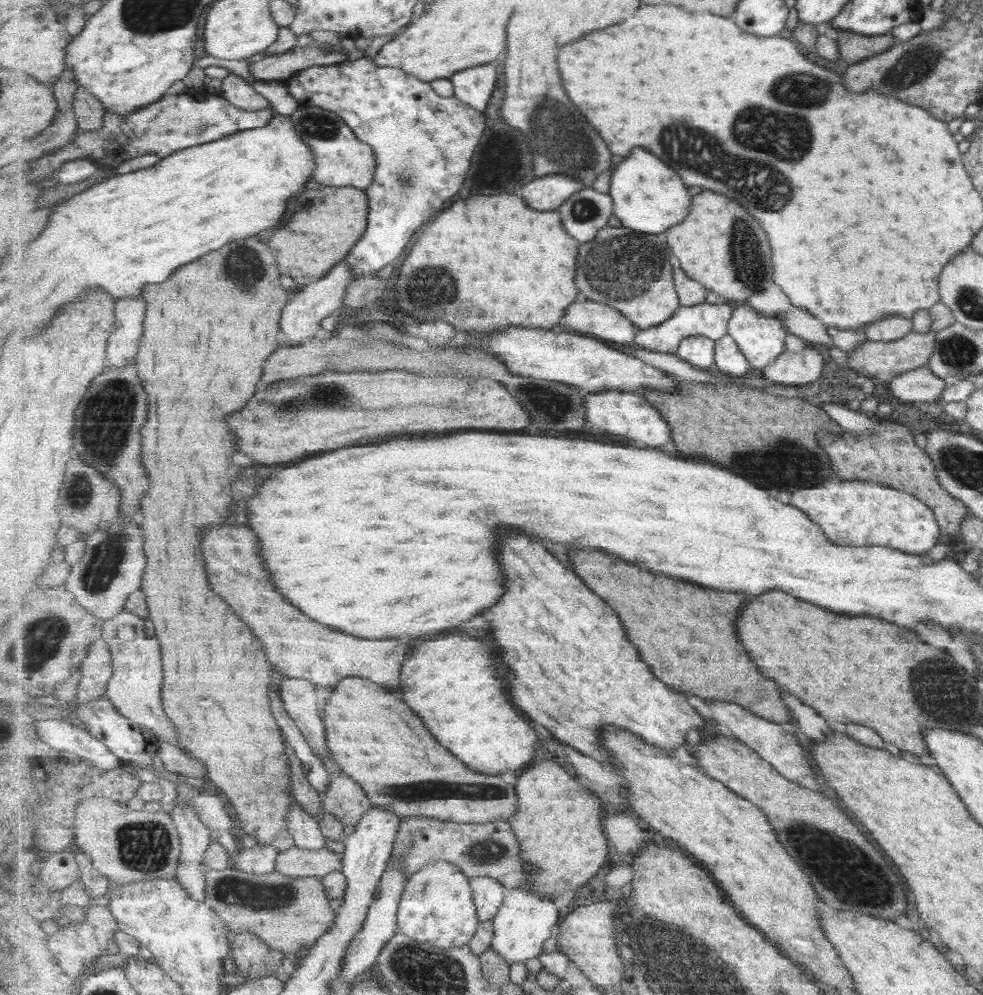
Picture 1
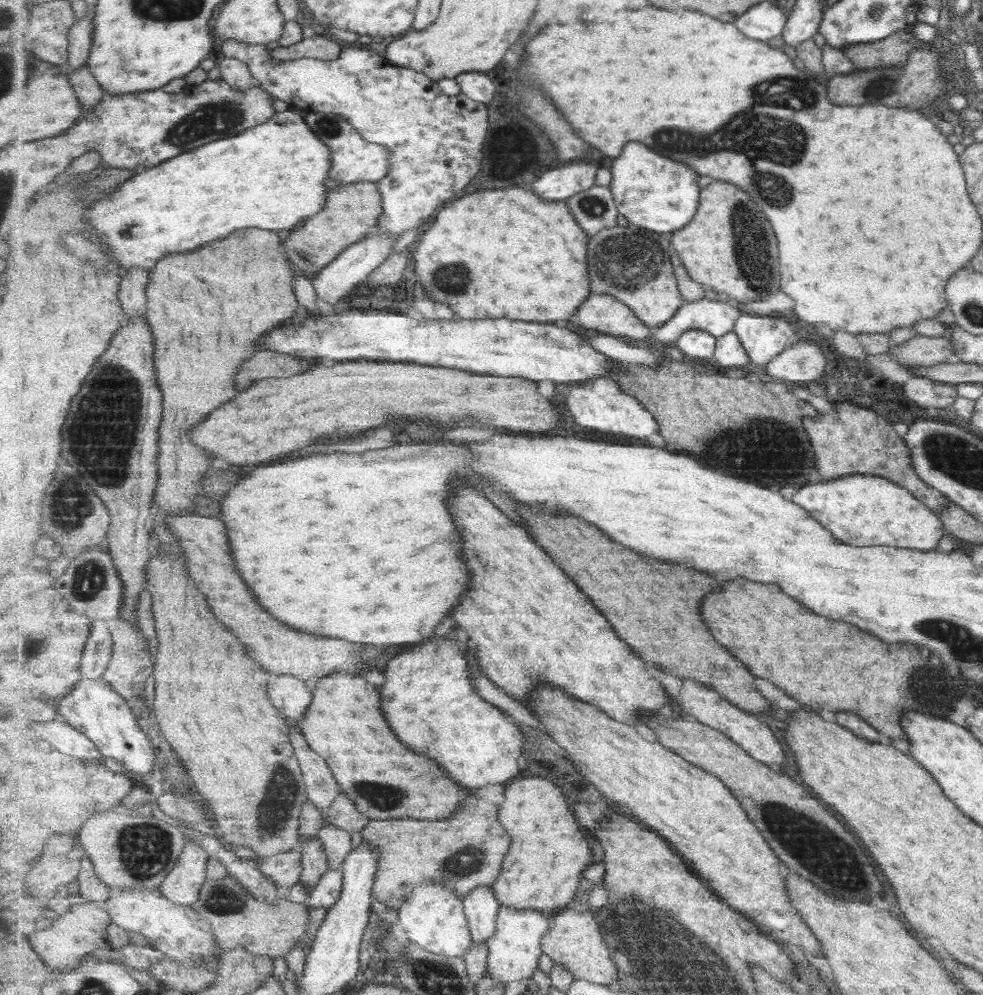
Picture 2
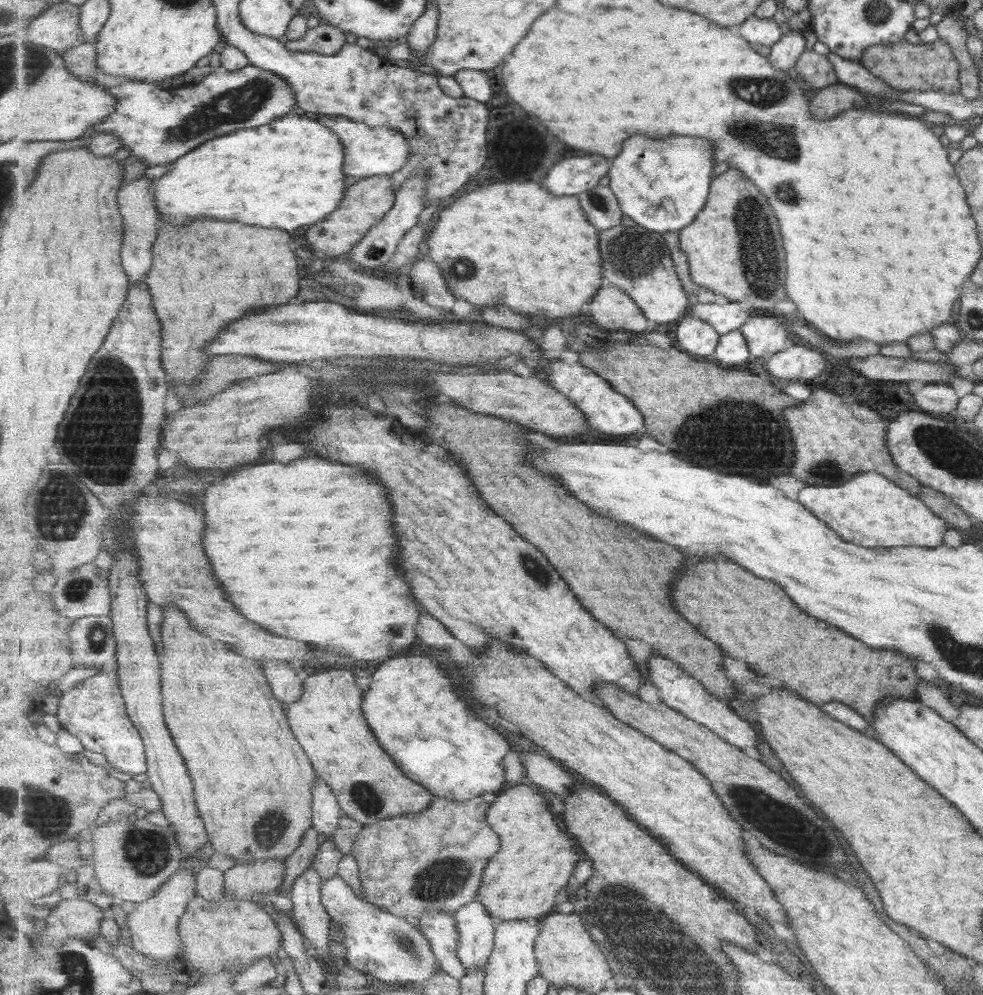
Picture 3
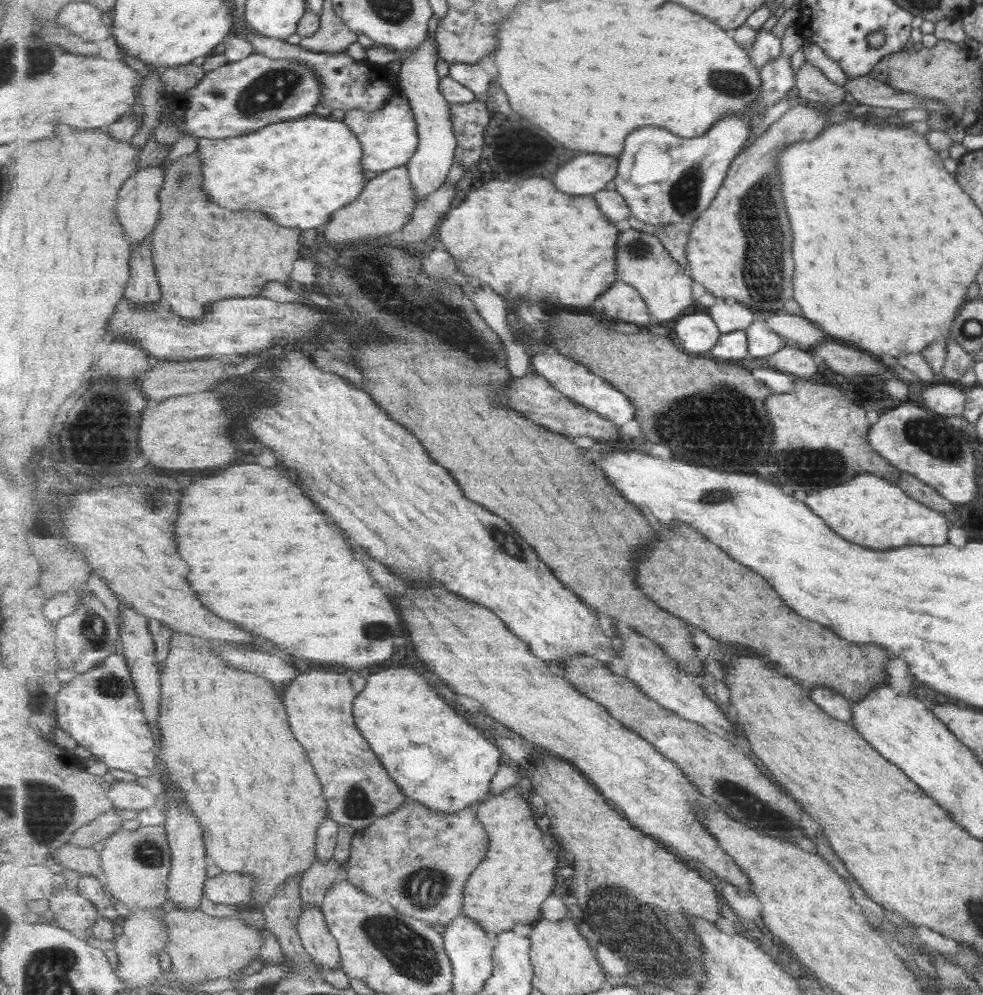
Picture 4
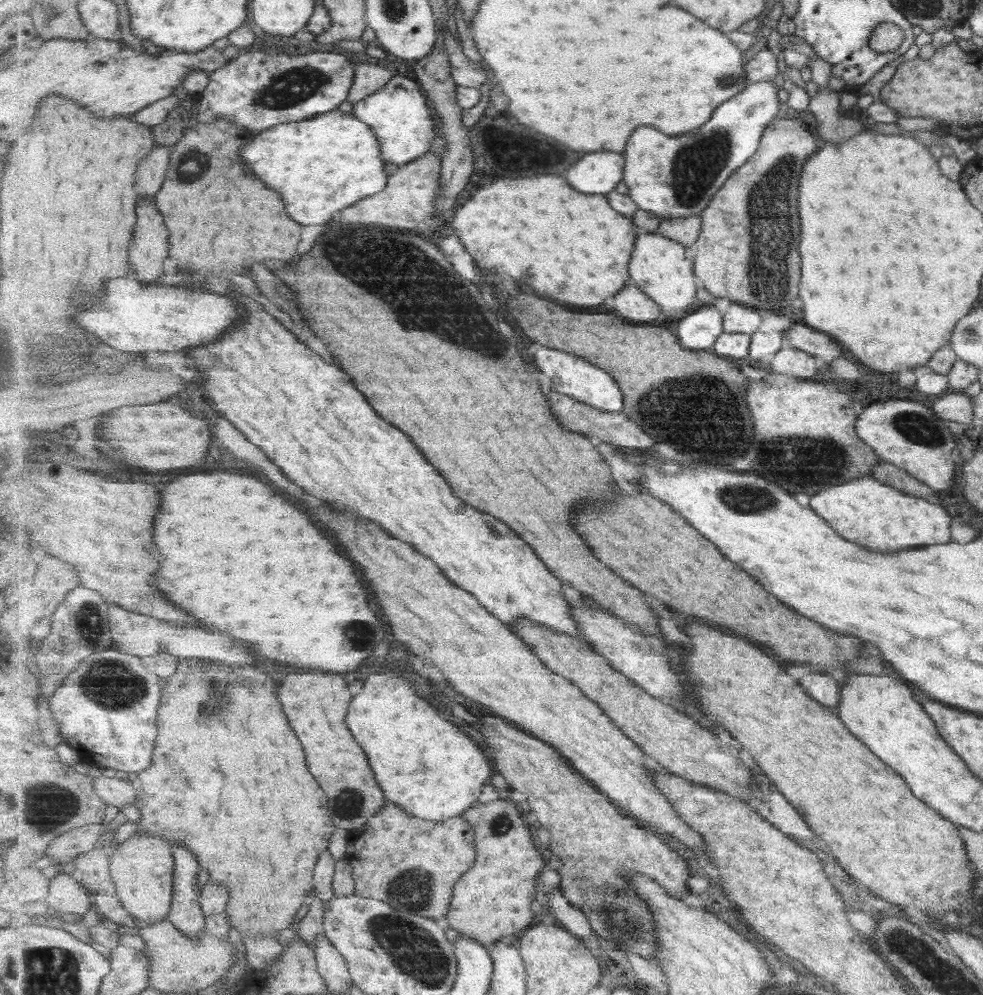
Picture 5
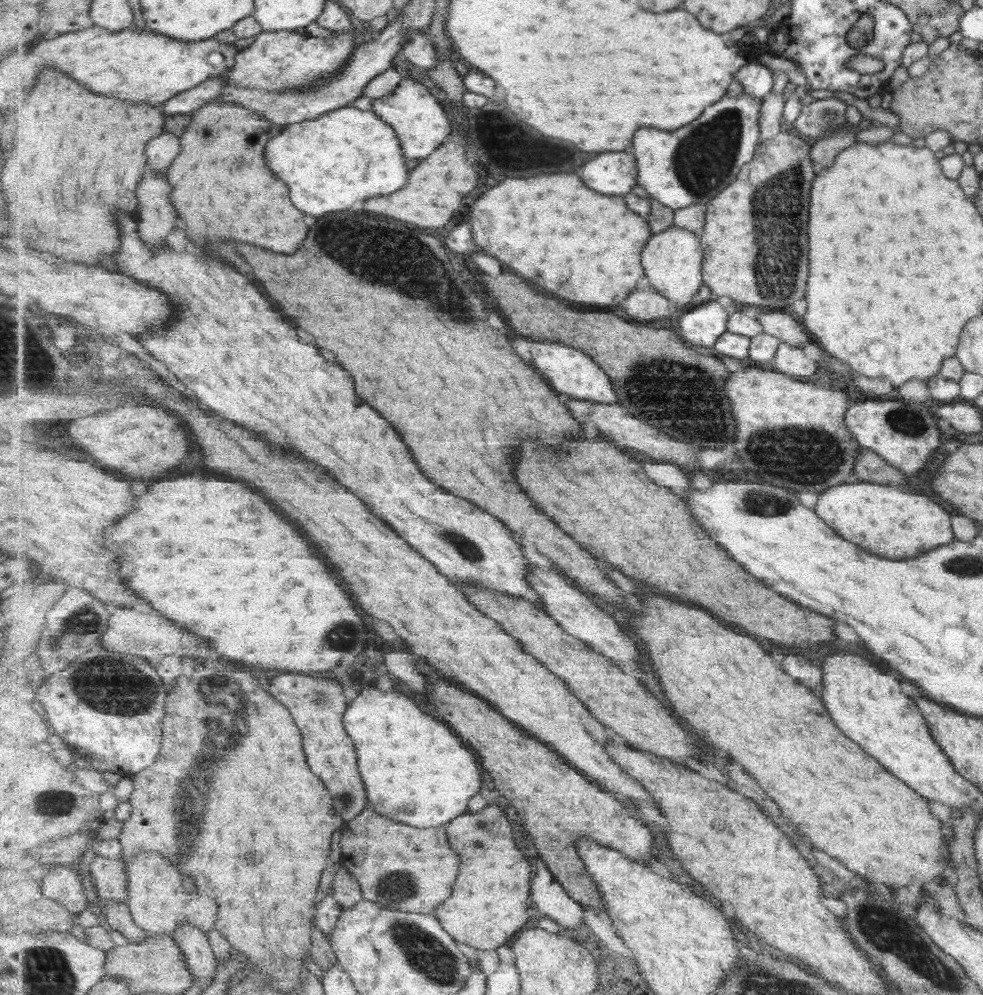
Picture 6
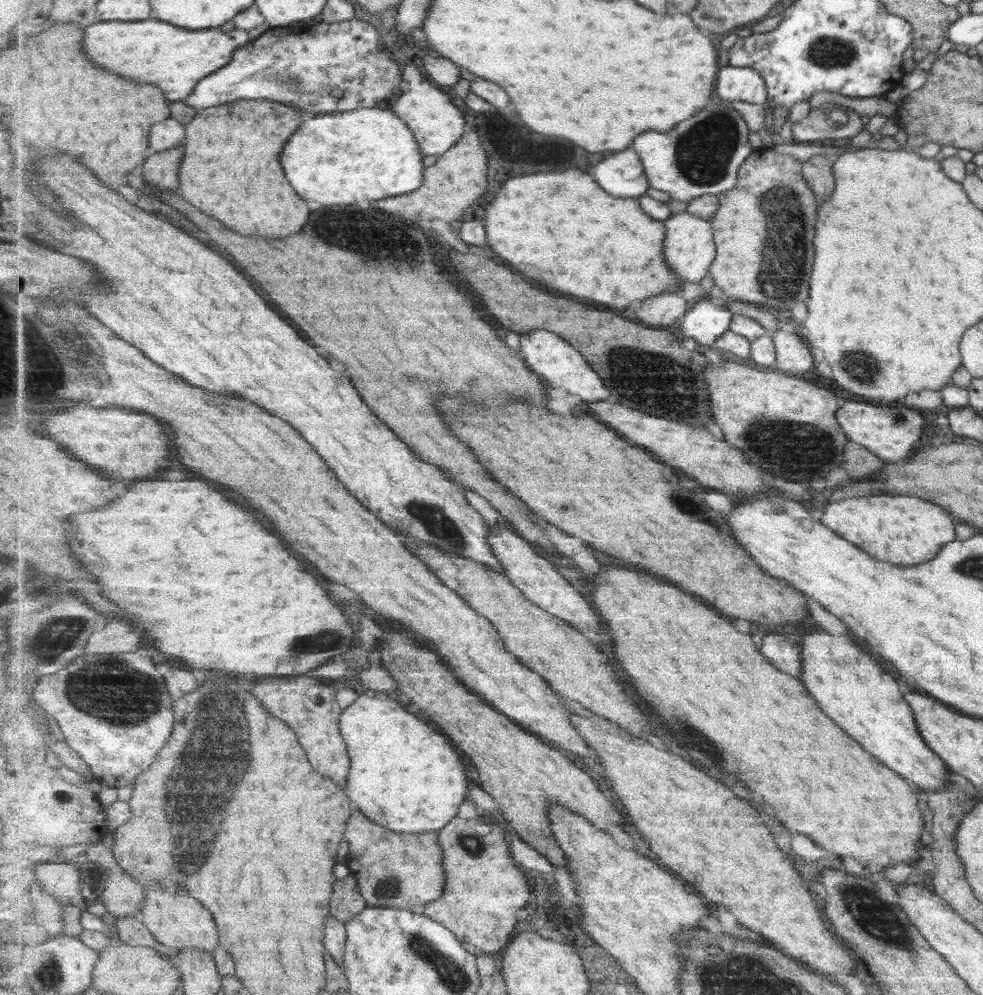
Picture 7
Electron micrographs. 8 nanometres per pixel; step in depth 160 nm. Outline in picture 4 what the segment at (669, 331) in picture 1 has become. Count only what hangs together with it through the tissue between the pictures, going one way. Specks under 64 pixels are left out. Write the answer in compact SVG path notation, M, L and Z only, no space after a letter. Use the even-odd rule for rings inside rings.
M724 300L723 303L713 305L708 313L716 320L722 334L736 330L746 331L761 314L753 314L749 306L735 300Z

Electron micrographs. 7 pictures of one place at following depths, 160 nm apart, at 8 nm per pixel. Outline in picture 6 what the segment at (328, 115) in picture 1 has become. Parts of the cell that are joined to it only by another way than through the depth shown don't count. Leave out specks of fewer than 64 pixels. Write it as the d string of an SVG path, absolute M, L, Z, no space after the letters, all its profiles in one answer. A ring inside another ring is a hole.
M403 75L399 85L391 93L372 99L371 110L395 129L407 159L425 160L453 136L454 123L443 110L443 103L444 100L436 91L417 82L417 79Z

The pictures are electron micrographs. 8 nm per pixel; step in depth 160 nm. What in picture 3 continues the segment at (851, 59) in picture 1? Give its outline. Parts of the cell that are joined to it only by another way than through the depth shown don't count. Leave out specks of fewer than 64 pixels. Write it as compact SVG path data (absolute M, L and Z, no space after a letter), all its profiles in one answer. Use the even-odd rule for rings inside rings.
M938 38L929 44L911 44L905 39L890 45L877 44L868 46L860 56L859 64L871 74L880 78L890 88L906 90L934 90L943 92L958 92L959 65L951 53L949 45Z

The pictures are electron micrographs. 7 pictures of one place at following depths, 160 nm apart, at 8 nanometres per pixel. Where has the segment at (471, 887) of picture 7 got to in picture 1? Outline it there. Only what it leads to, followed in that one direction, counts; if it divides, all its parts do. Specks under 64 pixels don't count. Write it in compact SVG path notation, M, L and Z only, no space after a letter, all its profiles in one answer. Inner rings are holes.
M541 754L532 765L520 772L516 783L517 794L520 796L518 813L507 822L520 840L524 860L534 866L532 875L523 885L552 900L559 898L567 890L577 892L584 885L587 886L587 882L599 872L599 868L609 858L601 800L591 793L589 787L575 782L573 775L564 770L556 759L545 754Z

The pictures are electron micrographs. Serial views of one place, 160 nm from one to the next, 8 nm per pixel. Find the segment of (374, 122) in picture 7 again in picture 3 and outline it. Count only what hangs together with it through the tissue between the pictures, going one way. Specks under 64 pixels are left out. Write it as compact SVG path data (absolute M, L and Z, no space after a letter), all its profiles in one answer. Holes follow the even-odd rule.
M295 113L274 120L264 127L245 129L244 131L237 131L227 136L217 137L207 143L203 143L191 152L188 152L187 155L177 159L172 163L169 172L159 179L154 179L154 189L156 192L155 208L157 208L159 225L171 224L173 226L183 226L183 224L189 224L193 220L199 220L201 216L213 216L217 220L239 220L239 222L245 222L245 224L255 224L255 226L265 226L265 228L283 228L283 230L287 230L287 233L291 235L292 232L303 228L303 226L311 227L313 224L327 219L329 215L337 211L337 208L340 208L345 193L348 191L348 185L345 184L346 174L344 173L345 155L344 144L337 136L337 133L333 132L333 129L330 129L328 125L324 125L317 119L312 120L305 115L297 115Z

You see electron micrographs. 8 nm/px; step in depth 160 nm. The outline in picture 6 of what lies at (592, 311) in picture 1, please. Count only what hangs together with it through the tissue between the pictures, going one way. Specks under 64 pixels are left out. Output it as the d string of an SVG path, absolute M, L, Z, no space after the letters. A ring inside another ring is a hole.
M641 280L637 292L633 292L629 296L629 300L625 300L623 308L627 310L627 314L631 318L637 318L639 322L645 320L657 320L659 316L661 318L667 318L671 316L671 308L675 310L675 304L670 301L666 296L661 296L653 286L651 286L650 280Z

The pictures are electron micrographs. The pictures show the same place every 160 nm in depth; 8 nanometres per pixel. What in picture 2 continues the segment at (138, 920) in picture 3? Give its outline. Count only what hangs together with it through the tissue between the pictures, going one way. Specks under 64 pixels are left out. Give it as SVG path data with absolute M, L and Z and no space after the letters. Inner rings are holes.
M193 839L185 840L185 844L175 868L159 889L169 900L192 906L200 899L200 890L207 881L206 872L211 856Z

